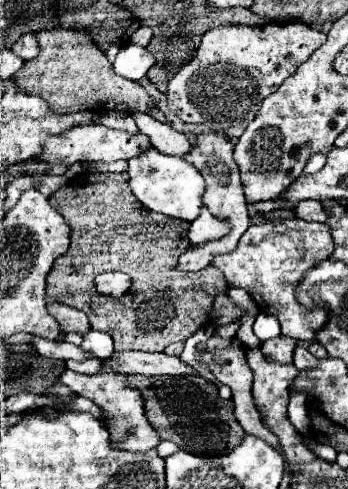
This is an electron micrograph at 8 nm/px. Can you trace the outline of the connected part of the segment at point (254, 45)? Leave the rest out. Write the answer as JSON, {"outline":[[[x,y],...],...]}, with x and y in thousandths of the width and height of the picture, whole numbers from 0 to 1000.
{"outline":[[[782,45],[759,53],[632,53],[580,74],[569,110],[483,168],[483,221],[529,249],[586,254],[655,282],[684,282],[695,266],[730,245],[753,204],[799,184],[799,176],[879,127],[908,98],[937,86],[937,70],[885,57],[868,45]]]}

